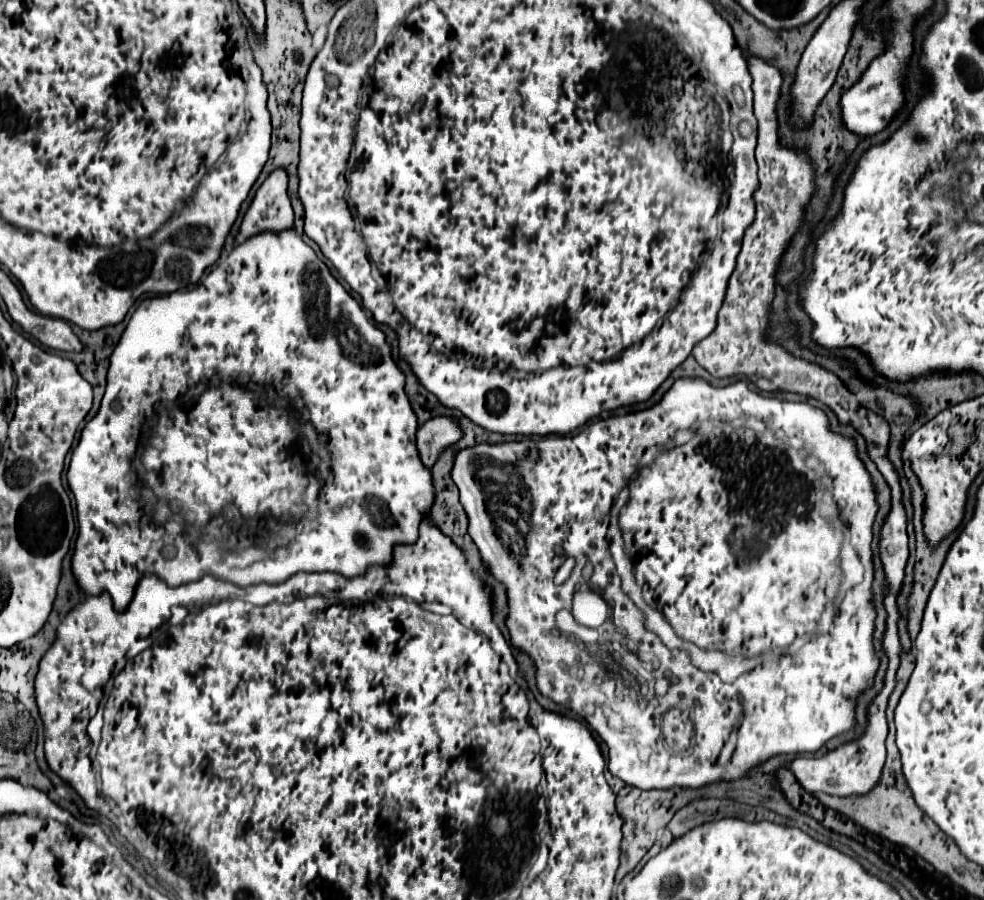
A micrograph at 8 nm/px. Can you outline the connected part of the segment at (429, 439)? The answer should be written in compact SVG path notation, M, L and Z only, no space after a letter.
M435 416L417 430L417 448L425 466L433 466L439 454L463 438L463 428L453 416Z

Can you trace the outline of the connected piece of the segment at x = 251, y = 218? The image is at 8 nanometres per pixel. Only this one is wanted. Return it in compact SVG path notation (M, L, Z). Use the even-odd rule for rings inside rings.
M275 168L259 186L239 230L241 240L263 230L285 230L293 226L293 208L289 200L289 174Z

